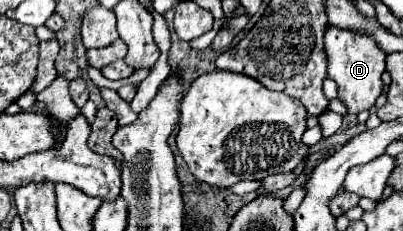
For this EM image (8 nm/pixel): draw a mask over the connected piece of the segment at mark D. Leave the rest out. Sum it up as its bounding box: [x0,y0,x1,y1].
[325,25,385,115]

